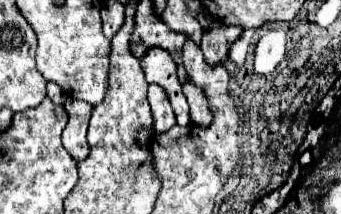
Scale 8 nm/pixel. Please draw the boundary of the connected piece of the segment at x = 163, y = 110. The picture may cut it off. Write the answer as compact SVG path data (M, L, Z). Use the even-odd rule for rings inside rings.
M149 84L149 104L155 118L155 132L165 132L175 124L175 114L169 104L167 92L159 84Z

